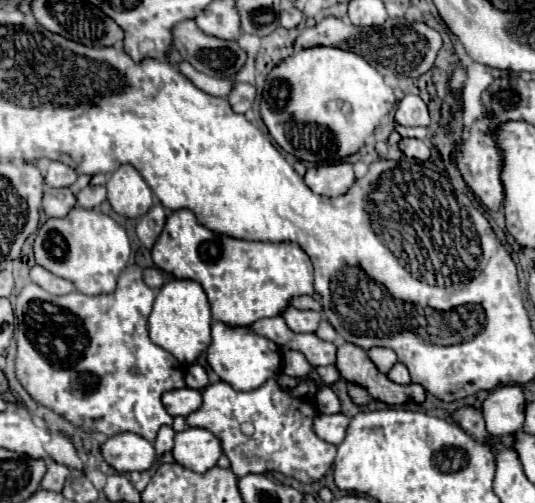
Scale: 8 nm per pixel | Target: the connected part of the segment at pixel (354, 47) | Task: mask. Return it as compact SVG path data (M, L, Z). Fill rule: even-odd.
M388 18L382 26L368 28L356 28L350 22L342 20L322 20L316 26L306 28L298 36L298 46L336 46L342 50L350 50L366 58L366 62L372 64L382 76L394 78L418 78L432 66L428 62L428 40L422 34L418 34L410 24L404 26L404 22L398 18Z

